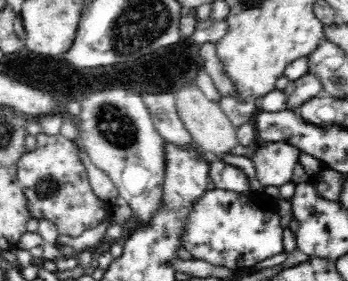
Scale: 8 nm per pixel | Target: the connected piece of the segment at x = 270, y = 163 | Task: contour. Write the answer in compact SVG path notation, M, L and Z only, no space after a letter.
M259 143L251 158L259 182L264 187L291 183L300 153L287 143Z

